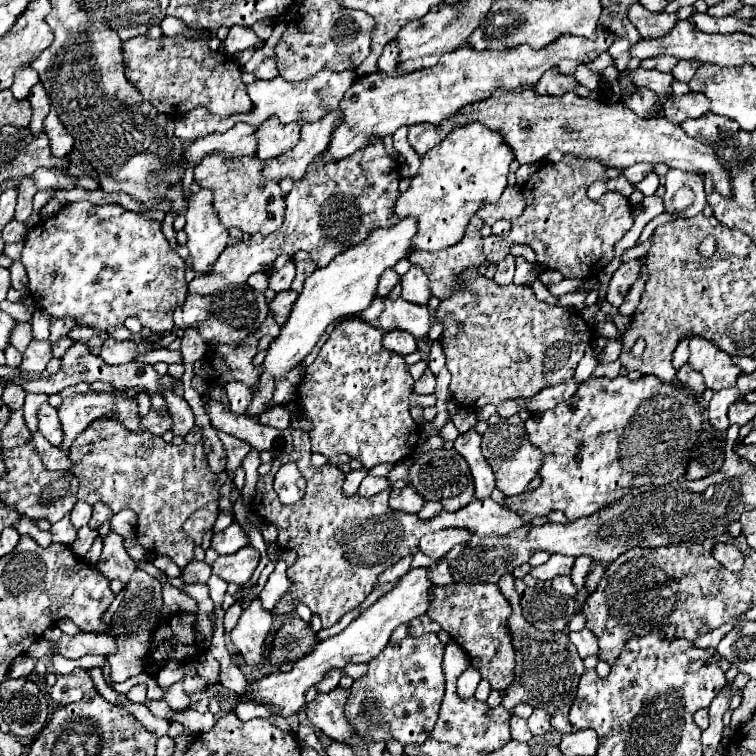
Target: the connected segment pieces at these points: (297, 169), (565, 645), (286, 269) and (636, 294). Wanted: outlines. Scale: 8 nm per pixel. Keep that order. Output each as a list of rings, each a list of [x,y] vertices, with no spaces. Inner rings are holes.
[[[338,110],[326,114],[320,122],[308,124],[298,120],[300,124],[300,140],[294,148],[284,152],[284,156],[276,156],[276,160],[264,160],[264,176],[272,176],[272,180],[282,182],[284,178],[300,180],[308,168],[308,164],[328,146],[332,130],[340,124]]]
[[[504,574],[498,586],[512,606],[512,616],[508,620],[508,626],[512,630],[512,642],[516,648],[516,678],[514,678],[514,684],[507,689],[506,695],[502,696],[502,706],[506,710],[512,710],[518,702],[528,702],[534,708],[542,708],[550,714],[552,728],[556,728],[562,734],[570,734],[572,724],[568,720],[568,710],[576,694],[576,684],[584,672],[582,658],[578,656],[576,646],[568,640],[566,634],[556,636],[550,632],[540,632],[522,618],[520,604],[518,604],[520,596],[514,590],[512,574]]]
[[[292,260],[287,262],[283,268],[270,274],[270,288],[274,292],[280,292],[280,290],[288,290],[292,280],[295,277],[295,265]]]
[[[642,268],[642,276],[636,280],[636,284],[626,294],[622,306],[618,308],[618,314],[620,316],[632,316],[632,312],[636,310],[636,306],[640,302],[640,294],[642,294],[642,288],[644,288],[644,280],[646,280],[646,268]]]

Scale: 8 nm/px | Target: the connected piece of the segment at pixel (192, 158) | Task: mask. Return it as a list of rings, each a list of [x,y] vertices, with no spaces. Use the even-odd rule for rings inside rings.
[[[236,124],[232,130],[224,134],[208,134],[198,138],[186,152],[186,162],[198,164],[206,154],[220,154],[220,156],[254,156],[256,154],[256,128],[250,124]]]

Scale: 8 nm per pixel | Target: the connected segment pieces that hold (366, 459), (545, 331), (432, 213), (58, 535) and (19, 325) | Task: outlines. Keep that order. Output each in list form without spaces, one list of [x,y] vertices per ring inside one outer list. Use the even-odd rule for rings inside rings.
[[[344,320],[342,324],[336,324],[324,346],[320,348],[316,360],[304,370],[302,384],[298,384],[296,392],[296,404],[298,410],[312,422],[310,440],[312,440],[312,452],[320,452],[322,456],[336,456],[336,454],[348,454],[364,464],[364,468],[372,468],[380,462],[396,464],[402,458],[410,456],[416,442],[418,442],[418,424],[410,416],[412,406],[434,406],[437,402],[435,394],[418,395],[412,392],[414,378],[408,372],[408,364],[404,362],[404,356],[396,352],[388,352],[382,346],[382,334],[380,328],[374,328],[372,324],[364,320]]]
[[[474,268],[458,274],[452,294],[440,302],[436,316],[444,322],[444,334],[440,338],[444,342],[446,366],[452,374],[452,400],[462,408],[472,410],[478,410],[484,404],[498,406],[508,398],[530,398],[542,388],[568,382],[574,376],[586,346],[590,346],[590,326],[584,318],[576,316],[574,326],[574,312],[540,302],[530,286],[498,286],[494,280],[480,276]]]
[[[480,122],[454,128],[442,140],[442,144],[428,150],[422,156],[420,170],[412,178],[410,188],[402,192],[394,204],[394,214],[400,220],[412,216],[418,222],[418,232],[412,238],[412,252],[440,252],[460,242],[470,218],[476,214],[480,204],[496,202],[502,196],[508,184],[506,176],[512,160],[514,154],[504,144],[502,136],[490,132]]]
[[[64,516],[62,520],[54,522],[52,528],[50,528],[50,534],[52,534],[52,542],[58,542],[58,544],[72,544],[76,540],[76,528],[70,524],[70,518]]]
[[[16,322],[16,328],[12,328],[10,344],[16,346],[20,352],[24,352],[30,340],[32,340],[32,326],[28,322]]]

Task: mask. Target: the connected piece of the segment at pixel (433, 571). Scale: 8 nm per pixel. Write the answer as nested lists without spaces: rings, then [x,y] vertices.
[[[440,562],[436,568],[430,568],[430,578],[432,578],[438,586],[448,586],[448,584],[454,582],[452,572],[448,570],[448,564],[446,564],[446,562]]]

